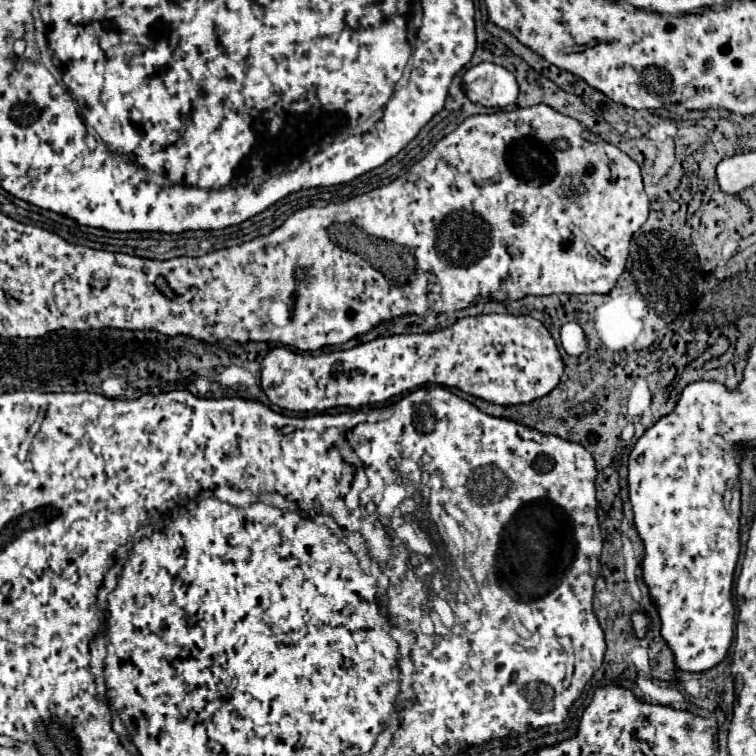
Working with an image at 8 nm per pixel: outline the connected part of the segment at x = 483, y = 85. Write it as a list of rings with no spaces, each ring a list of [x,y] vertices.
[[[478,63],[462,77],[462,87],[474,103],[504,109],[518,97],[514,75],[496,63]]]

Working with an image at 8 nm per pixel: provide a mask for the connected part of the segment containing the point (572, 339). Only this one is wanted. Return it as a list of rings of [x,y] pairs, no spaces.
[[[566,323],[560,329],[560,343],[568,355],[579,356],[587,347],[584,331],[578,323]]]

